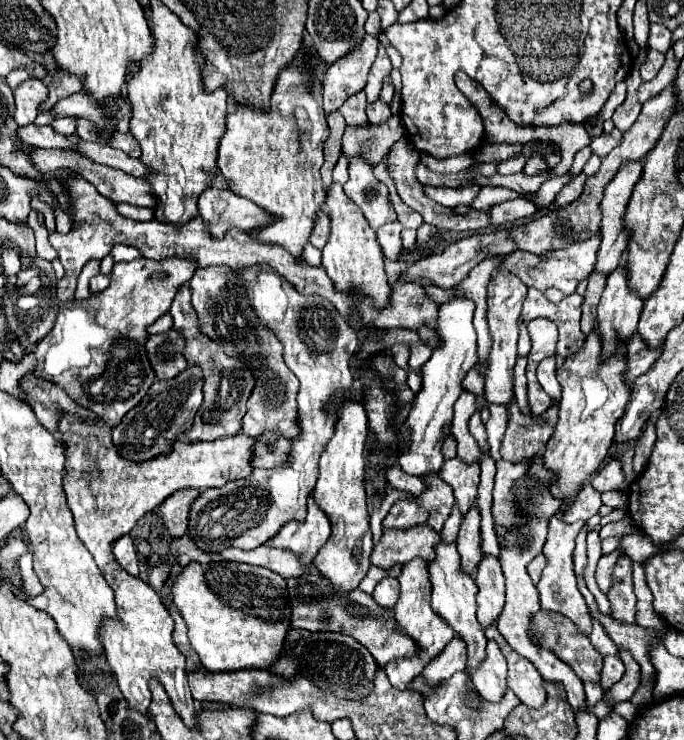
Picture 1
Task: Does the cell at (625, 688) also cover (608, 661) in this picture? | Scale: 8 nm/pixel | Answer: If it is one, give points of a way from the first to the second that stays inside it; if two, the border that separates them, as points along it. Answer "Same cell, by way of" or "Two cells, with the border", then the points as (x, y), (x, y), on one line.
Two cells, with the border (604, 692), (608, 692), (617, 682), (619, 682), (619, 680), (621, 680), (623, 674), (625, 673), (625, 665), (619, 657)

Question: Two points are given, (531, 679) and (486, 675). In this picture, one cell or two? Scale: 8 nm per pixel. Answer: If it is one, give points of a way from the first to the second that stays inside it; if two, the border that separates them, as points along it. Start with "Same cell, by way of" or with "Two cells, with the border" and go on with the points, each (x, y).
Two cells, with the border (488, 641), (494, 641), (494, 643), (499, 645), (507, 661), (508, 676), (506, 681), (508, 689)

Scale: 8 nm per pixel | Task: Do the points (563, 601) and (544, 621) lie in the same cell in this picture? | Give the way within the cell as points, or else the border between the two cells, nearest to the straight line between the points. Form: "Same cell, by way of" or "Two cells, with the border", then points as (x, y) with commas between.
Two cells, with the border (542, 609), (560, 612), (563, 616), (573, 621), (573, 624), (575, 624), (577, 630), (583, 636), (589, 637)

